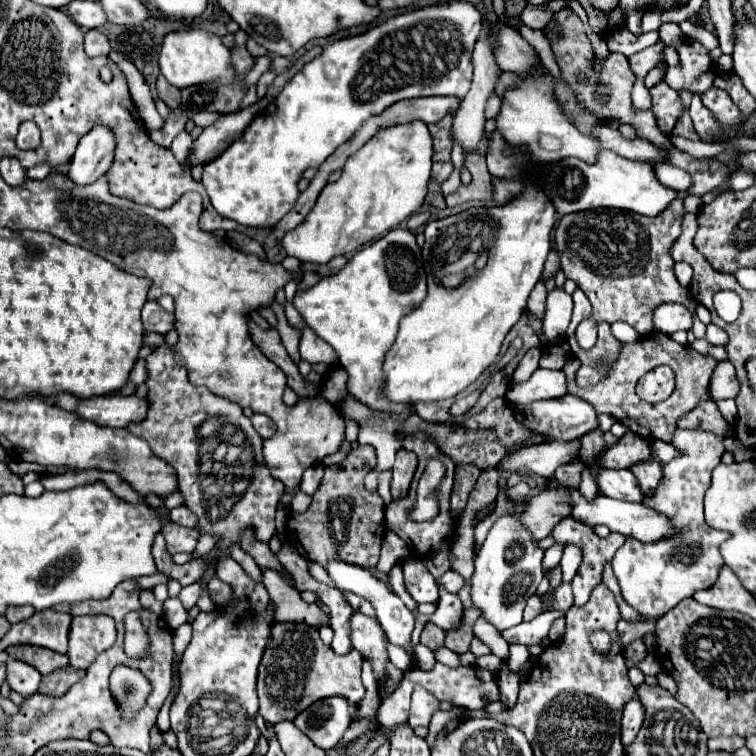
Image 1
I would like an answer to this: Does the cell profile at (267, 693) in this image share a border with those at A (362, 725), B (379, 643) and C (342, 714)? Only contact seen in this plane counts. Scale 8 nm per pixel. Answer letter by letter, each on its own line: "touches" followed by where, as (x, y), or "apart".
A: touches (363, 686)
B: touches (358, 651)
C: touches (326, 698)

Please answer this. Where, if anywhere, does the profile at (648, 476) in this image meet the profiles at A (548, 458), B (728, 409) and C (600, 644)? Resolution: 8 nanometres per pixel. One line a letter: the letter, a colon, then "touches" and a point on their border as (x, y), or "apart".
A: apart
B: apart
C: apart

